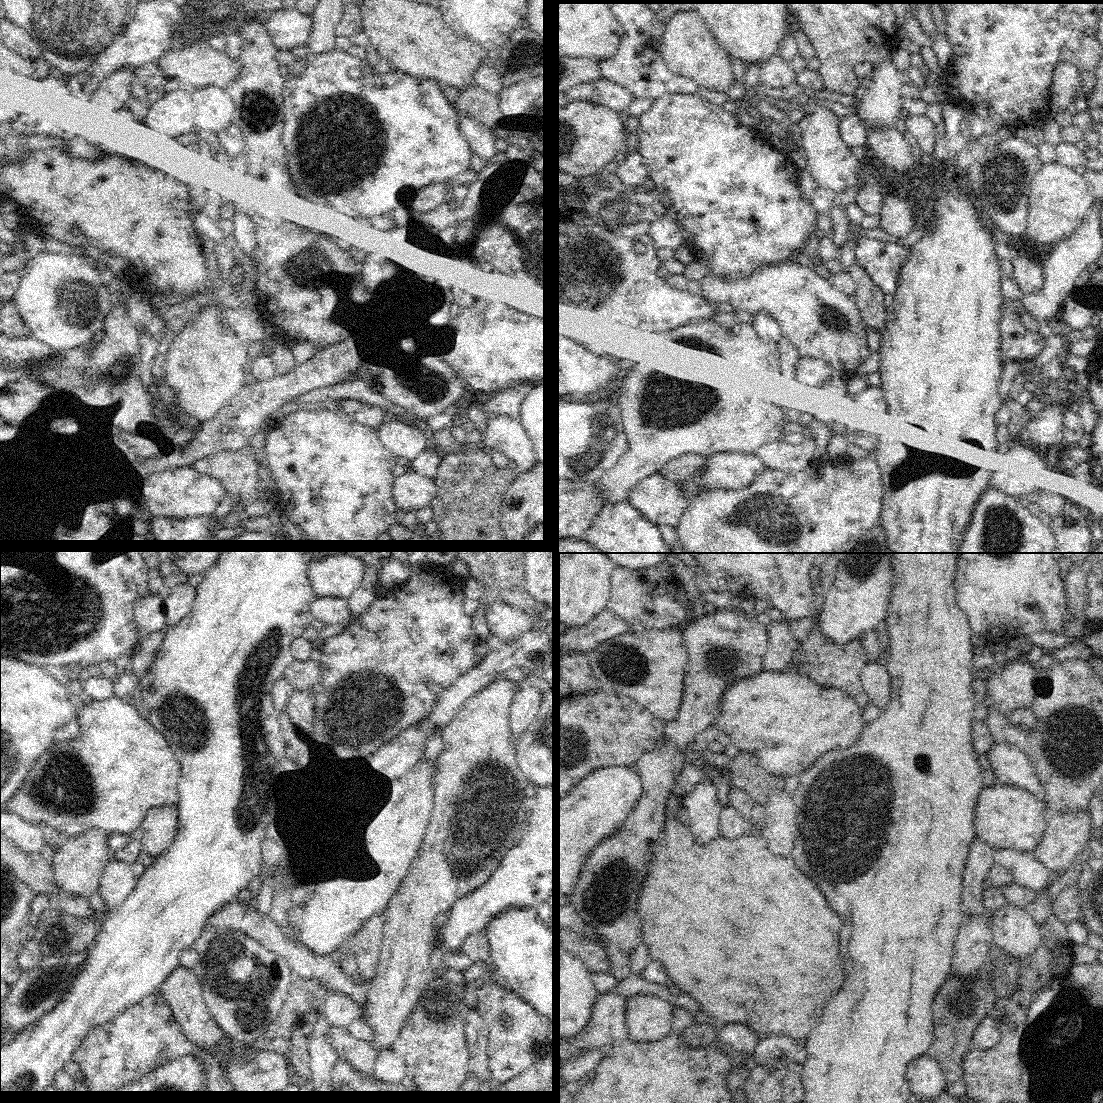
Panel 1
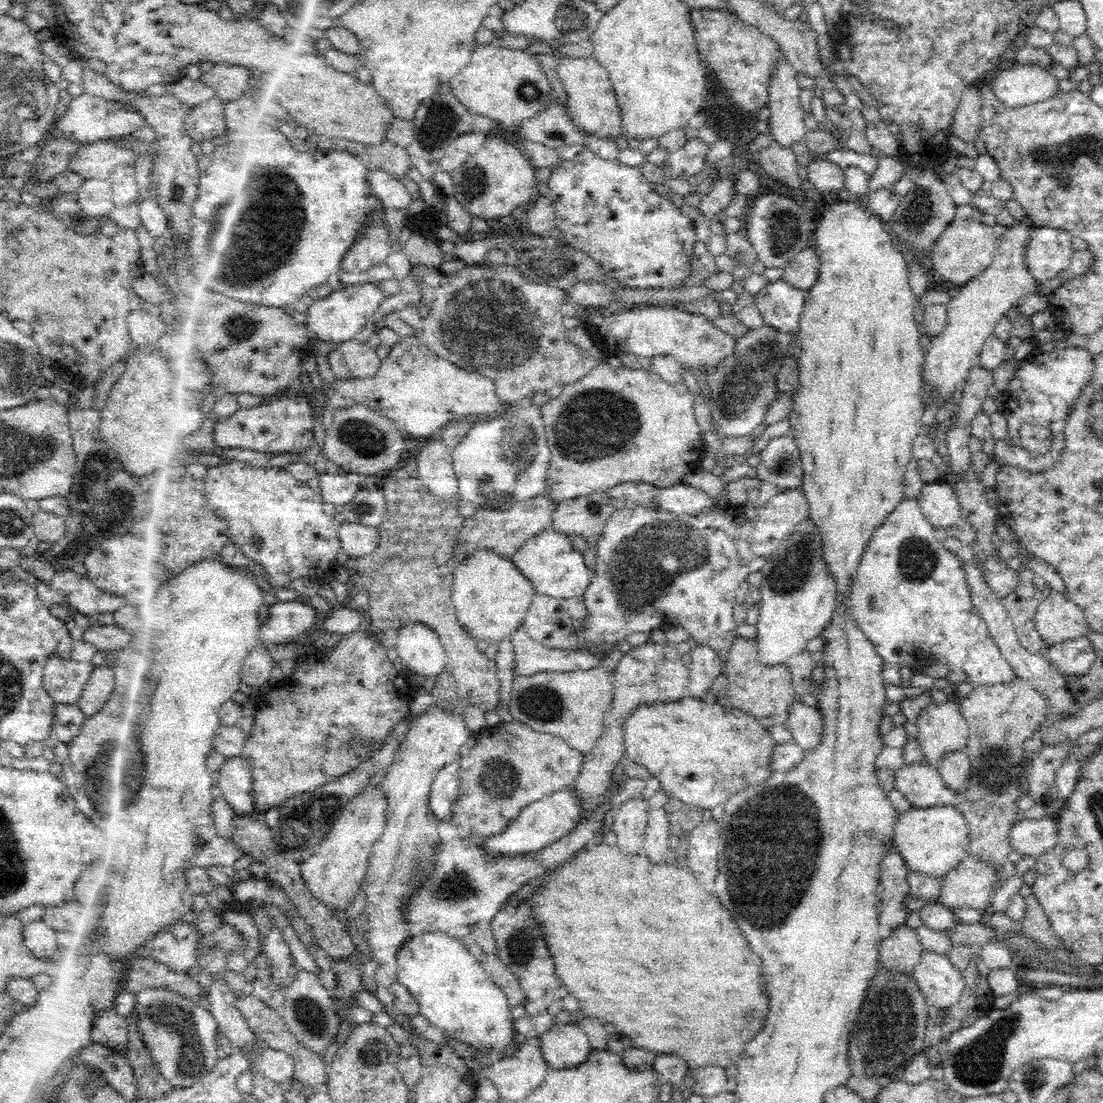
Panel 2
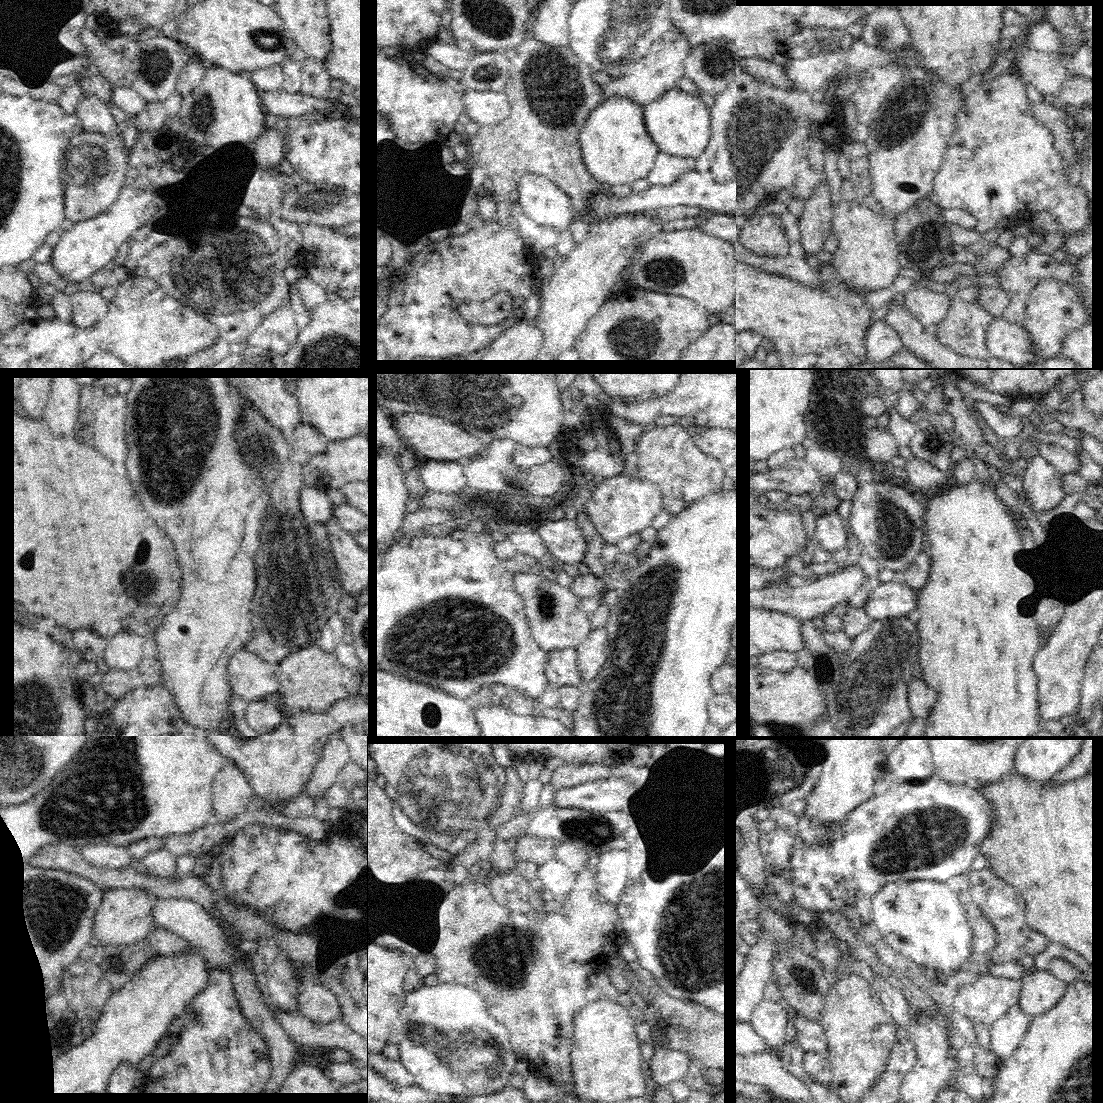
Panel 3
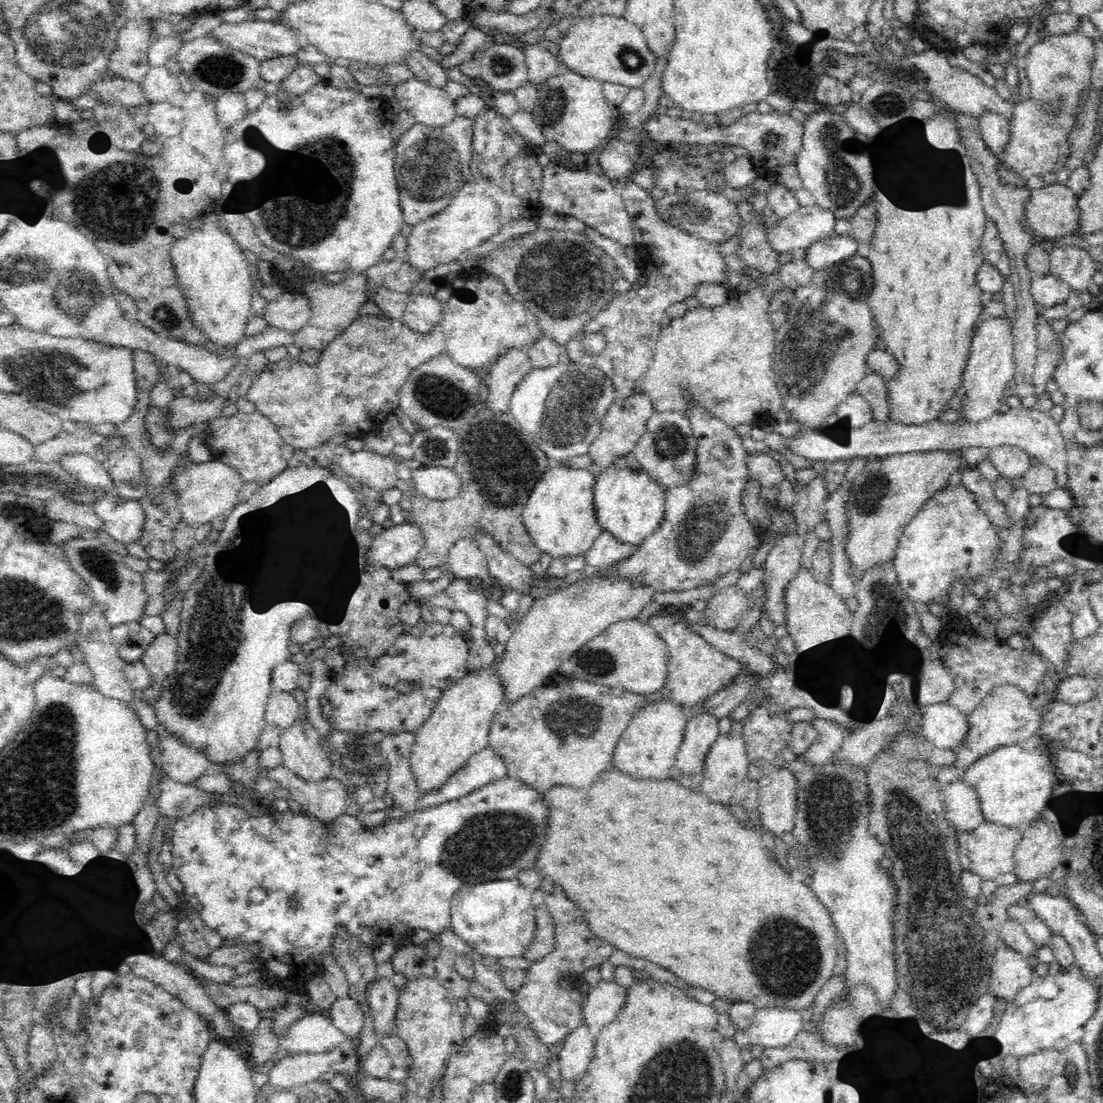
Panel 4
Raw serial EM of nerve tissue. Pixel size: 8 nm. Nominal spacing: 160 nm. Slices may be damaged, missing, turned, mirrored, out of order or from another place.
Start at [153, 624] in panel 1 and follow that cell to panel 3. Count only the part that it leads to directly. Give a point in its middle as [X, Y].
[557, 623]

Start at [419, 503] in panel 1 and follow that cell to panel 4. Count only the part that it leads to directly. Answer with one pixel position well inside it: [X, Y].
[436, 483]

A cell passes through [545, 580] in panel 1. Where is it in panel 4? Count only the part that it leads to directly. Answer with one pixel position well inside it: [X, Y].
[561, 518]

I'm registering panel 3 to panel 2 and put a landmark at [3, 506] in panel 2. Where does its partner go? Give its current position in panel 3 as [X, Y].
[499, 457]

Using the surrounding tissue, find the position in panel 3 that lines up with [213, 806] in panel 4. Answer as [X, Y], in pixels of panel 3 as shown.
[272, 803]

